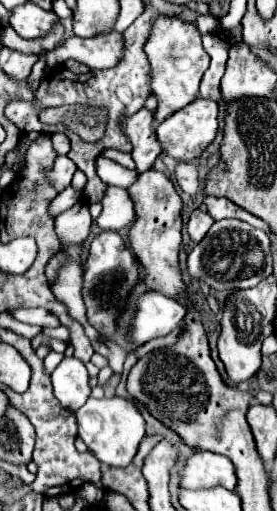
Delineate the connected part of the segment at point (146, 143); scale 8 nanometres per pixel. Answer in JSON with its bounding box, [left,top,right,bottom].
[124,107,162,171]

